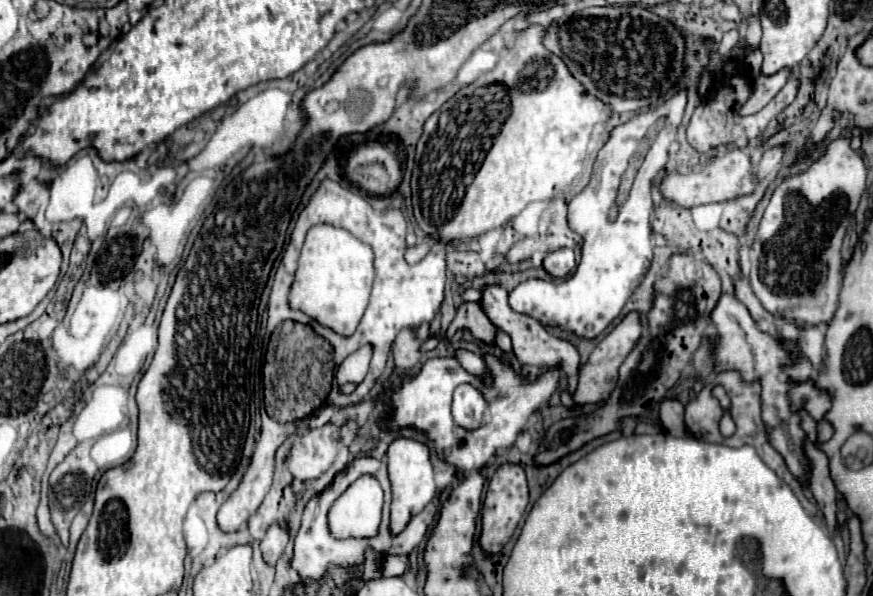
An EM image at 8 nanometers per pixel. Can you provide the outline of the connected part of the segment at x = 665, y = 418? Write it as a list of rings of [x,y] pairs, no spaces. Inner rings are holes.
[[[664,398],[660,404],[662,410],[662,426],[668,434],[674,436],[684,436],[686,434],[686,426],[682,420],[682,404],[674,398]]]

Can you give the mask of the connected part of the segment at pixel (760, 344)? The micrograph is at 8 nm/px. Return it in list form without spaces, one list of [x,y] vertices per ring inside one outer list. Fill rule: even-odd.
[[[722,294],[714,312],[712,312],[712,322],[718,328],[718,336],[720,342],[716,346],[716,358],[718,358],[718,366],[716,372],[722,370],[738,370],[742,372],[744,380],[762,380],[762,418],[768,426],[770,432],[770,442],[772,446],[786,458],[788,468],[796,474],[802,476],[806,472],[806,464],[804,464],[804,456],[800,452],[800,442],[802,442],[802,430],[800,430],[800,416],[790,416],[790,408],[786,408],[786,384],[782,384],[782,380],[786,380],[786,376],[782,376],[782,360],[790,360],[790,356],[786,356],[786,352],[782,352],[782,346],[778,340],[774,340],[772,336],[764,334],[762,330],[756,328],[748,308],[732,294]],[[780,420],[788,422],[788,434],[782,430]],[[790,442],[796,446],[796,452],[790,448]]]

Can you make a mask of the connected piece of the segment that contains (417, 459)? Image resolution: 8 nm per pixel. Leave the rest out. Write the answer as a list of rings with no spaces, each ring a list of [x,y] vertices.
[[[396,438],[388,450],[386,450],[386,460],[388,460],[388,474],[392,482],[392,532],[398,534],[412,516],[422,512],[422,508],[432,502],[436,494],[436,484],[434,484],[434,468],[430,460],[430,448],[418,440],[412,438]]]

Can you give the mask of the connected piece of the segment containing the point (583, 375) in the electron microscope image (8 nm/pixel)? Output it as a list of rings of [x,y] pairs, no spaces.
[[[628,312],[622,318],[622,322],[594,348],[594,352],[588,358],[588,362],[580,366],[580,382],[578,382],[578,388],[576,388],[574,396],[572,396],[578,406],[600,404],[610,396],[610,392],[614,390],[616,380],[618,380],[618,368],[626,360],[626,356],[632,352],[632,348],[638,344],[640,336],[642,336],[640,314],[638,312]]]

